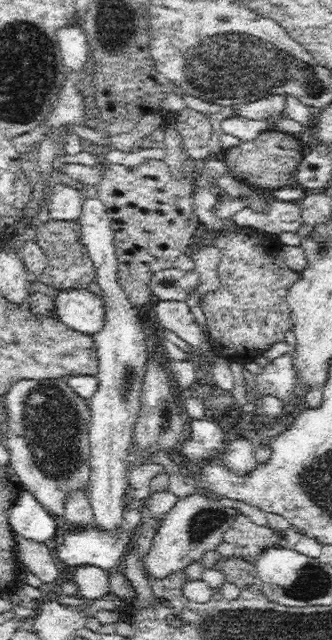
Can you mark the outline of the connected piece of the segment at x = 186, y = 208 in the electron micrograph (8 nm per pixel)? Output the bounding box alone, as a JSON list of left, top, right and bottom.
[96,159,202,308]

